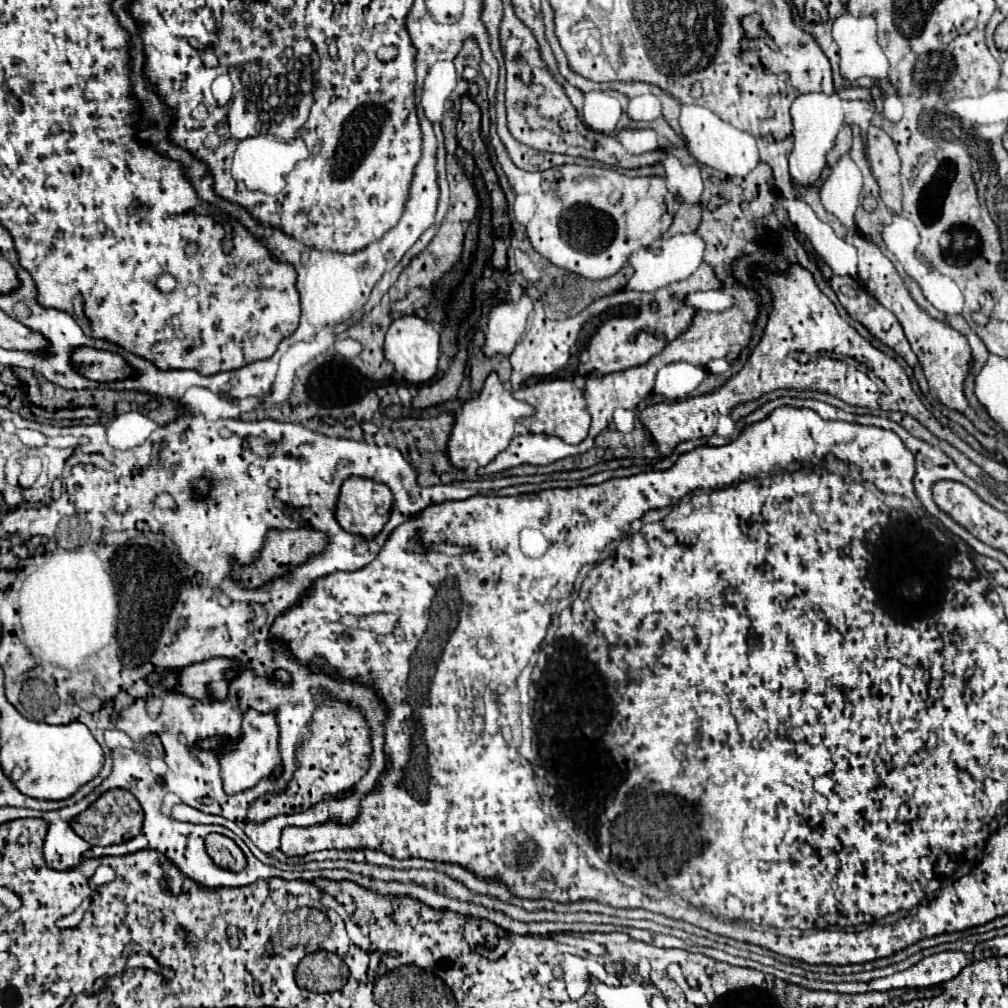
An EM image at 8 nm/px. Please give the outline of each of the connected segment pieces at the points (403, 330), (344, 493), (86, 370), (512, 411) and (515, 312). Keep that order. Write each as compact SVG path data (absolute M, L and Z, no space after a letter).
M404 315L394 319L384 343L384 355L394 365L396 373L400 373L410 383L426 383L436 375L438 357L440 357L440 335L432 329L432 325L416 315Z
M348 477L340 487L334 517L344 531L354 533L354 535L362 535L362 537L374 537L382 531L384 523L388 521L392 503L394 503L392 493L384 483L364 479L364 477Z
M92 347L84 349L74 349L72 351L72 367L92 379L92 381L116 381L116 379L126 379L132 375L132 369L126 365L126 361L110 351L98 351Z
M492 373L486 379L480 395L476 399L466 401L462 411L456 415L456 421L448 437L448 447L446 447L446 455L450 463L460 469L466 469L472 461L476 461L480 467L490 463L500 451L504 451L510 445L514 437L516 421L532 413L534 409L524 401L516 401L512 393L498 381L498 375Z
M522 295L520 301L504 301L492 307L488 315L488 331L484 341L484 355L510 355L520 335L526 329L526 319L532 311L532 301L528 295Z

